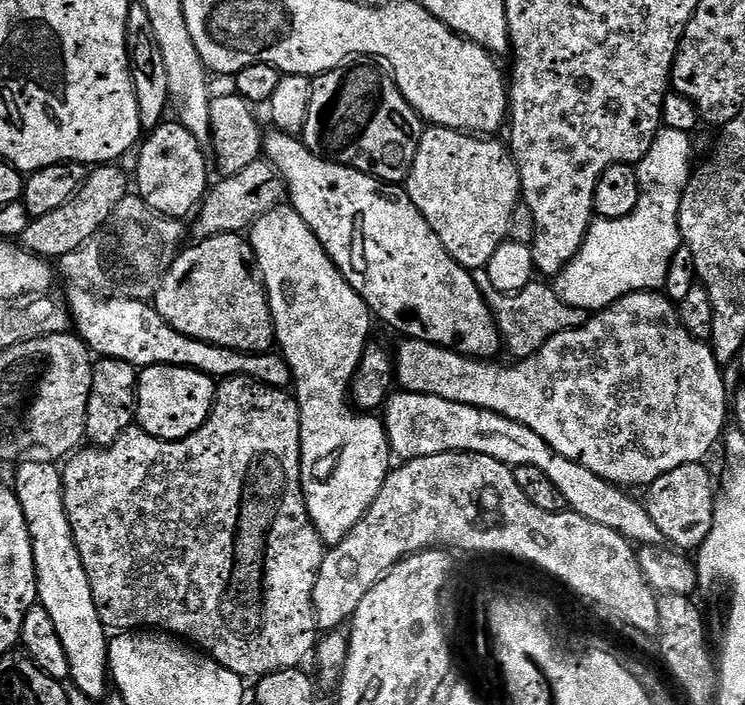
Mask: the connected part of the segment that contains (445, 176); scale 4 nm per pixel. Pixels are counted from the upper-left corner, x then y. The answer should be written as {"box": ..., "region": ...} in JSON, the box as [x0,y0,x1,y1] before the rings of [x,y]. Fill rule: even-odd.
{"box":[406,127,522,270],"region":[[[425,127],[406,181],[407,194],[414,206],[418,206],[422,218],[426,218],[434,234],[438,234],[448,253],[469,270],[487,268],[490,258],[494,258],[494,250],[498,250],[498,246],[508,239],[510,214],[514,214],[522,200],[520,175],[512,161],[512,153],[501,141],[500,144],[496,138],[458,132],[455,128]]]}

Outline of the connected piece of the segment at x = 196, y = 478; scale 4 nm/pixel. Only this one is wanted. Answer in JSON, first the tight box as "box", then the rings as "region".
{"box":[63,376,300,667],"region":[[[229,376],[219,381],[216,401],[212,404],[210,414],[194,434],[181,440],[159,440],[143,428],[133,426],[127,428],[110,447],[85,447],[67,461],[68,465],[63,465],[66,514],[78,554],[82,558],[82,566],[88,575],[90,590],[94,594],[94,606],[105,629],[159,630],[185,641],[193,640],[188,642],[217,660],[222,667],[236,660],[236,636],[240,636],[240,628],[232,632],[232,648],[228,648],[228,644],[220,640],[220,632],[228,632],[228,628],[212,628],[212,624],[220,624],[220,616],[224,616],[224,612],[236,612],[236,608],[244,612],[244,604],[260,604],[260,548],[264,548],[264,528],[268,528],[268,520],[272,520],[272,508],[276,508],[280,492],[284,492],[284,480],[288,480],[288,472],[296,472],[296,421],[299,419],[300,411],[295,399],[285,389],[259,384],[248,376]]]}

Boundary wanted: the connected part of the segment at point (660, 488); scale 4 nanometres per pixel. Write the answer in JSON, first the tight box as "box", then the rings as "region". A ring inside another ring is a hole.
{"box":[646,463,718,549],"region":[[[703,463],[678,466],[678,470],[670,470],[653,484],[647,485],[646,507],[649,516],[673,549],[699,548],[702,542],[706,542],[706,534],[710,534],[714,526],[718,488],[712,485],[712,476],[704,467]]]}

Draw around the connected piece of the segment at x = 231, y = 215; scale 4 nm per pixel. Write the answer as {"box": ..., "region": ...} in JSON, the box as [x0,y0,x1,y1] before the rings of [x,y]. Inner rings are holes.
{"box":[190,158,286,241],"region":[[[267,158],[250,162],[250,166],[238,170],[238,174],[230,174],[217,181],[217,184],[215,181],[209,187],[208,195],[204,197],[191,221],[190,236],[193,241],[205,240],[218,234],[247,233],[252,223],[262,218],[262,214],[281,207],[283,200],[280,199],[285,199],[286,196],[280,171]]]}

